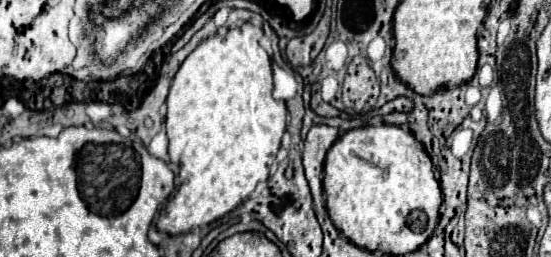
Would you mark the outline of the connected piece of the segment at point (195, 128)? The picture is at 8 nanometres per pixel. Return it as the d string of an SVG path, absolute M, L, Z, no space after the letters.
M245 23L237 29L227 29L217 33L215 37L207 37L205 41L199 43L199 47L181 63L173 85L169 89L169 97L167 97L167 119L165 119L166 134L169 139L168 154L172 163L179 163L179 177L181 177L181 187L177 189L177 193L173 195L173 199L165 205L165 215L159 215L157 219L157 229L159 231L167 231L171 235L179 235L179 233L187 233L195 227L213 223L215 219L227 215L229 211L233 211L235 207L239 207L261 181L267 181L269 177L269 167L277 157L277 151L281 147L281 137L285 133L287 127L287 105L285 101L275 101L271 97L273 91L273 71L271 71L271 59L267 55L267 51L261 47L261 37L263 37L263 29L261 27L253 27L251 23Z

